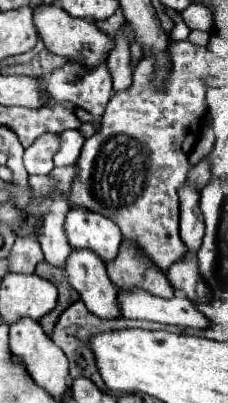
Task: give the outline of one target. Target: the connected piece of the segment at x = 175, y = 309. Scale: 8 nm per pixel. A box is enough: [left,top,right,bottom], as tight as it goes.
[118,289,212,329]

